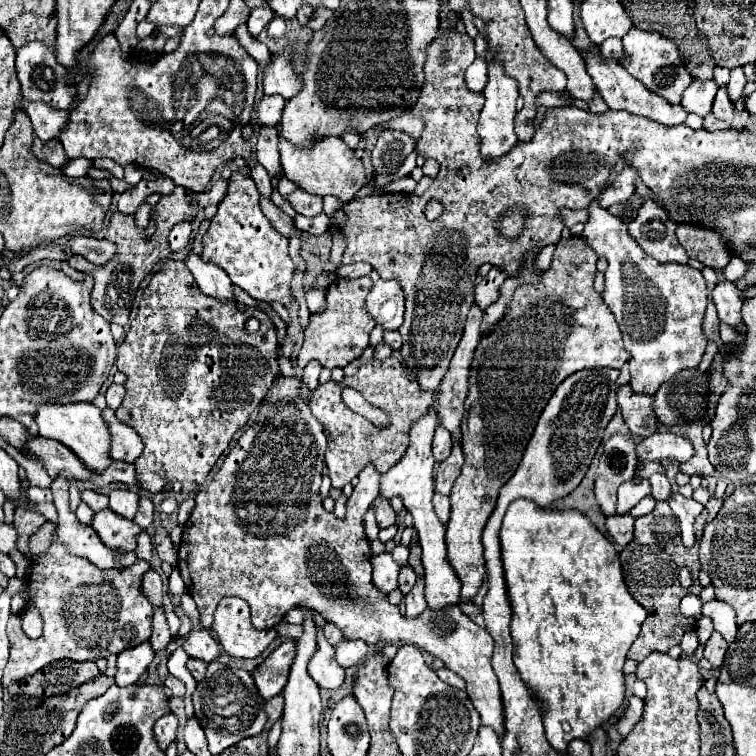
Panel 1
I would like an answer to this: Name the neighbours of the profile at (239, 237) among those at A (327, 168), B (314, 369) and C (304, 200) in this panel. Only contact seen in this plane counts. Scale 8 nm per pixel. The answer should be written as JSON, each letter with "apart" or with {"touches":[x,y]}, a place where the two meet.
{"A":"apart","B":"apart","C":"apart"}

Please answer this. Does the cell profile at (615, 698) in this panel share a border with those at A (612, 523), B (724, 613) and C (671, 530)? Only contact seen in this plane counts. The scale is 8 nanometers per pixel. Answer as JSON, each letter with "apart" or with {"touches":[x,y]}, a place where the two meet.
{"A":{"touches":[613,543]},"B":"apart","C":{"touches":[633,599]}}

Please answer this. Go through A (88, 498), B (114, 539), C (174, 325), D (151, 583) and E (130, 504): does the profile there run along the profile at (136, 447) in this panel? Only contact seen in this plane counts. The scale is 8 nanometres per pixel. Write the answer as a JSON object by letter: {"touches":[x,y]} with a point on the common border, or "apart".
{"A":"apart","B":"apart","C":{"touches":[134,430]},"D":"apart","E":"apart"}

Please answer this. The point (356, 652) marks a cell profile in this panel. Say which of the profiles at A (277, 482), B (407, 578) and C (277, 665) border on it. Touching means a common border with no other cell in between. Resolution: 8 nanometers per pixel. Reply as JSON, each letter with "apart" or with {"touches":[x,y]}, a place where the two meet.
{"A":{"touches":[357,639]},"B":"apart","C":"apart"}

